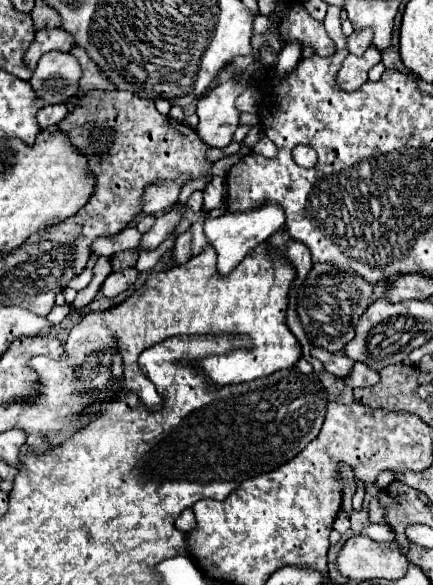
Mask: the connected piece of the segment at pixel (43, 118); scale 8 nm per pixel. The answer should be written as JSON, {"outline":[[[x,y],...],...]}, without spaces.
{"outline":[[[52,104],[52,106],[44,106],[44,108],[36,114],[36,118],[38,118],[40,128],[48,128],[48,126],[58,124],[66,114],[68,114],[68,108],[66,108],[64,104]]]}

